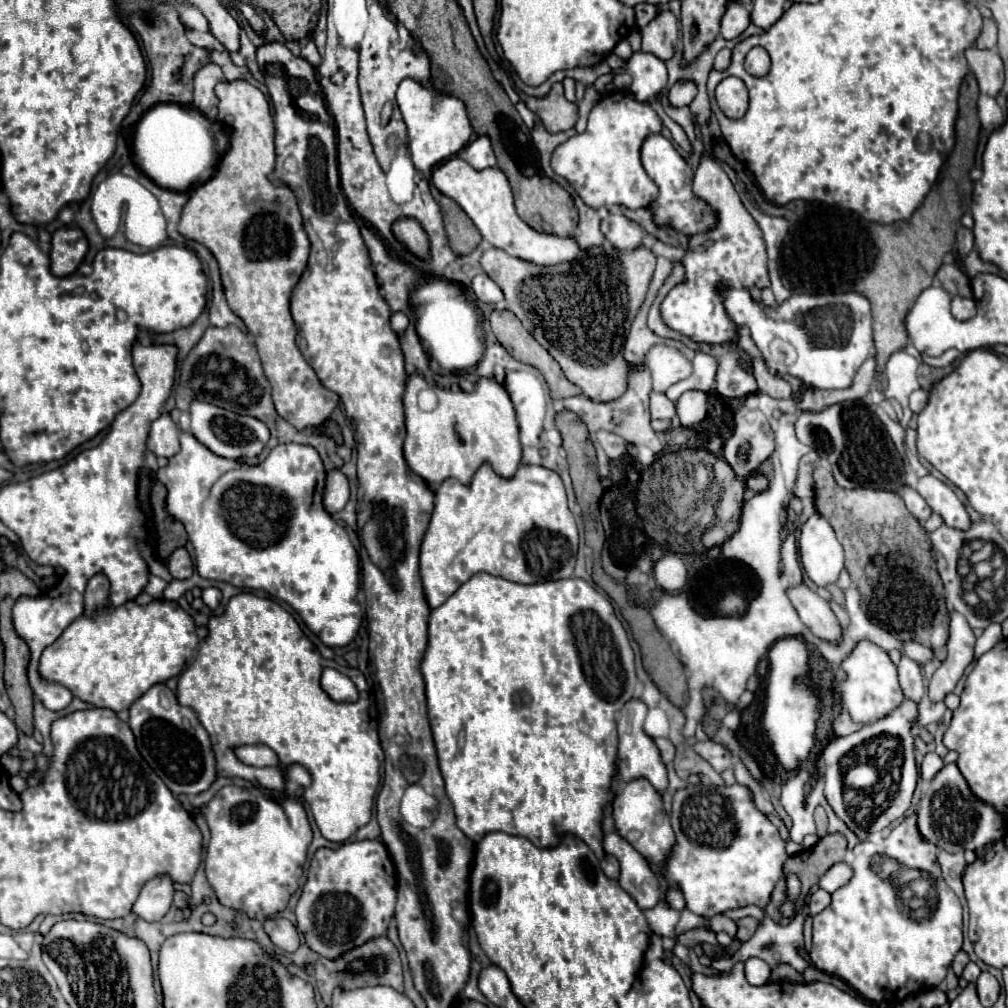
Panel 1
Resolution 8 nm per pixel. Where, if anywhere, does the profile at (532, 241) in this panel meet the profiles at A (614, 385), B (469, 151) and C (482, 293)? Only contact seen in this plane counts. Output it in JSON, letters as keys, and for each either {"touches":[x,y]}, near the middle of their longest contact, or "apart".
{"A":{"touches":[531,261]},"B":{"touches":[474,167]},"C":"apart"}

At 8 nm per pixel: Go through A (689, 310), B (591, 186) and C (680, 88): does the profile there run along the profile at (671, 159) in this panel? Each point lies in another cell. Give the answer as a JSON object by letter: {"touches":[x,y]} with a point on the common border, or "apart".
{"A":{"touches":[706,203]},"B":{"touches":[646,171]},"C":"apart"}

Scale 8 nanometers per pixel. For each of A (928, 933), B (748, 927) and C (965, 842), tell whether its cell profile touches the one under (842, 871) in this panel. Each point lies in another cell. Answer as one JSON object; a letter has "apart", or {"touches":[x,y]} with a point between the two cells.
{"A":{"touches":[848,880]},"B":"apart","C":"apart"}

